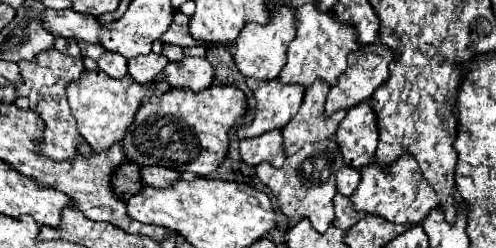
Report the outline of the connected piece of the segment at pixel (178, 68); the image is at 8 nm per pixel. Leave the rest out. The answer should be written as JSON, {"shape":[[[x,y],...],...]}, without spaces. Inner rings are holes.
{"shape":[[[184,57],[178,63],[168,63],[156,81],[164,81],[170,87],[190,87],[192,91],[200,91],[214,83],[214,69],[204,57]]]}

